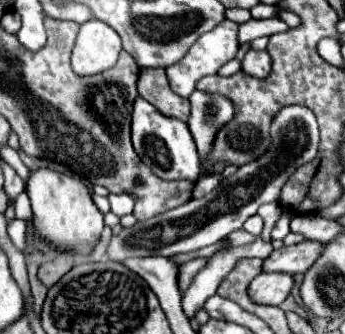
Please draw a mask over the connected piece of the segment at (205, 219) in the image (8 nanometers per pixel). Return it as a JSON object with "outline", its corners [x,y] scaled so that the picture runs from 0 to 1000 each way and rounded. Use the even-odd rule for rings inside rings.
{"outline":[[[881,317],[817,323],[788,371],[788,437],[765,467],[754,467],[742,485],[696,497],[684,521],[655,533],[655,557],[643,539],[603,587],[551,599],[516,623],[452,641],[417,665],[394,665],[377,683],[354,683],[342,701],[325,701],[307,749],[313,772],[330,784],[423,766],[493,772],[580,749],[655,713],[667,695],[696,689],[701,671],[742,641],[754,611],[806,605],[806,575],[817,569],[817,551],[829,551],[835,527],[858,515],[864,497],[910,479],[922,455],[922,419],[922,365],[910,335]]]}

